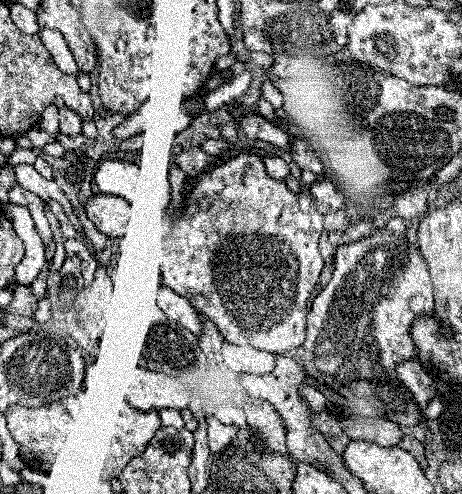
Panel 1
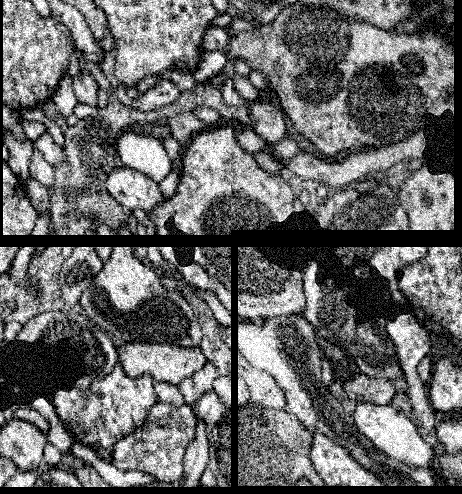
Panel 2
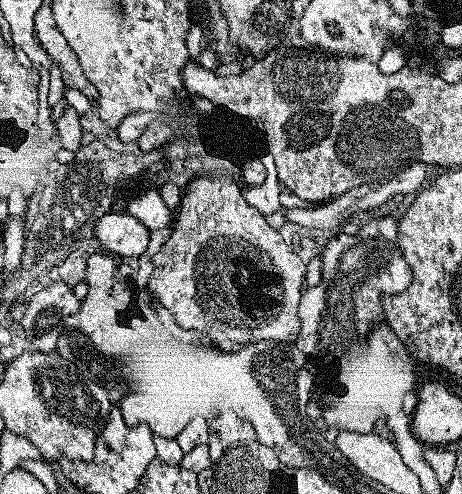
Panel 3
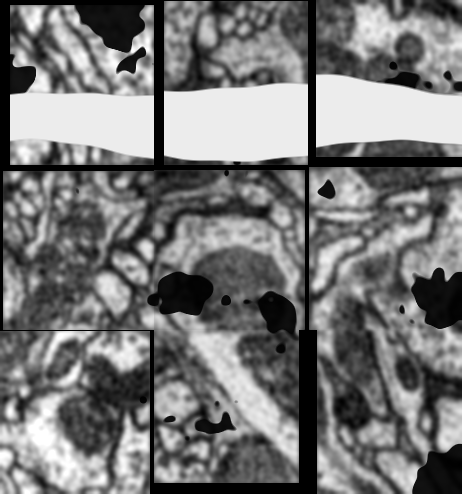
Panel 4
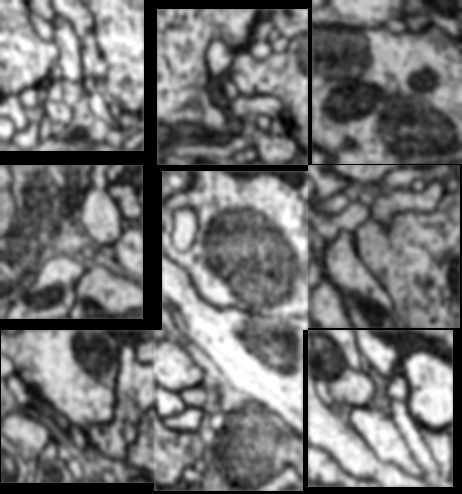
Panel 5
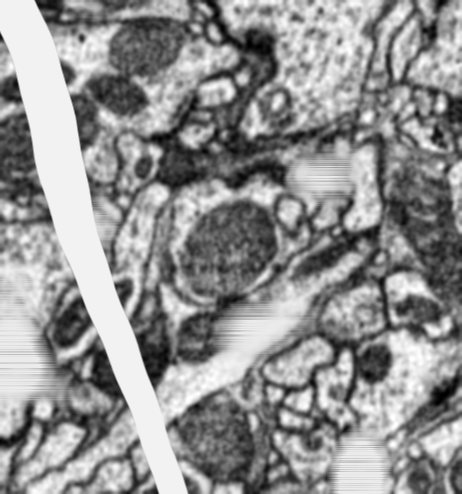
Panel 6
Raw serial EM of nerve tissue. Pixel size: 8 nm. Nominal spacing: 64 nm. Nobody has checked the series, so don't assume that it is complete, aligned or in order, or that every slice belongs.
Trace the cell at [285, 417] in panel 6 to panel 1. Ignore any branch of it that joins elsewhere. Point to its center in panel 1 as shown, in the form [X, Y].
[219, 436]

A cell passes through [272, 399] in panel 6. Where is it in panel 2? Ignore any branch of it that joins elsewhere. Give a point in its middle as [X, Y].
[201, 383]

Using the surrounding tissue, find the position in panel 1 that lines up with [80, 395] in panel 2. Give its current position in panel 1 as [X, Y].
[42, 419]

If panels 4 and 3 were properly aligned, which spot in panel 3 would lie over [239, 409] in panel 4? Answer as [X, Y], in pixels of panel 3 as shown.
[232, 415]

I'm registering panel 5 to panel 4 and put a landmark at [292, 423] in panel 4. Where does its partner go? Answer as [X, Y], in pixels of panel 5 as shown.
[288, 391]

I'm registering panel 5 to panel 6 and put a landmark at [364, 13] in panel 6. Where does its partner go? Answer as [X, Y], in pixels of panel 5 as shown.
[104, 5]

